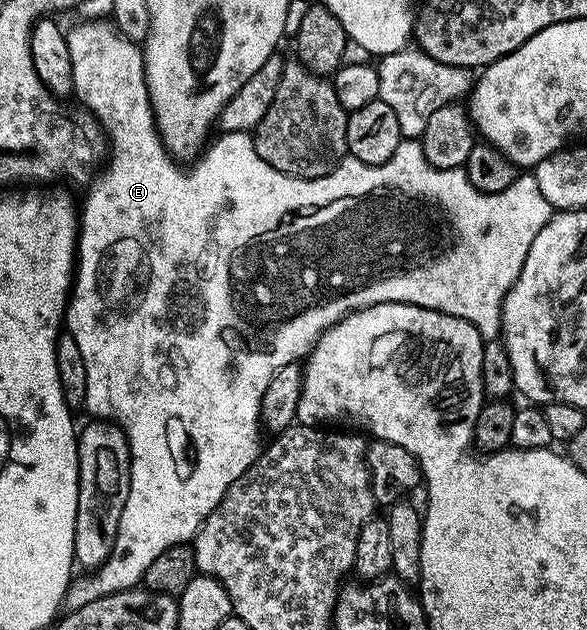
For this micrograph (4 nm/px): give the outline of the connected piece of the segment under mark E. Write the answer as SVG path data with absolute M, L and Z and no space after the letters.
M105 18L80 23L73 29L70 27L67 32L73 92L81 99L78 101L101 123L107 137L107 163L88 185L85 205L82 203L79 208L77 267L63 324L67 334L75 338L75 343L79 345L83 366L87 368L84 411L90 412L90 417L116 422L125 429L125 437L129 440L131 482L127 506L123 506L123 518L119 518L115 546L107 562L100 564L92 574L78 575L65 591L64 607L71 612L79 610L79 606L87 606L87 602L95 602L95 598L138 587L147 566L151 566L151 562L155 562L155 558L159 558L163 550L192 541L201 529L202 522L212 514L215 506L219 506L230 486L257 461L263 451L261 403L263 396L267 394L267 386L271 386L271 378L275 378L275 374L283 366L298 363L302 358L308 357L318 338L350 312L383 302L414 304L471 322L471 326L479 330L484 341L498 339L505 295L511 290L515 278L519 278L519 270L523 270L523 262L527 258L527 250L531 250L531 242L535 242L535 234L539 234L539 230L547 226L555 211L547 198L543 198L543 190L539 190L536 175L518 175L517 180L502 192L480 192L475 190L475 186L471 186L464 168L431 166L431 162L427 162L423 154L420 139L417 138L402 139L401 145L395 150L395 154L391 154L391 158L387 158L387 162L364 164L346 158L335 170L314 180L288 176L275 170L275 166L267 166L267 162L263 162L263 158L259 158L259 154L253 149L253 137L248 132L221 132L218 140L214 139L188 167L182 166L169 155L161 140L161 133L157 131L157 120L153 116L145 77L145 53L138 41L129 40L118 32L116 24Z

